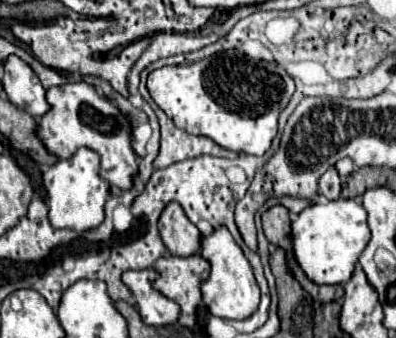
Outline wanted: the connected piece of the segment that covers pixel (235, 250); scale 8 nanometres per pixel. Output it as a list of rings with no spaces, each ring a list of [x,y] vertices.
[[[225,227],[215,229],[209,237],[203,237],[201,255],[211,263],[211,275],[201,285],[203,301],[211,315],[221,319],[247,319],[259,307],[259,285],[253,277],[253,269],[245,259],[241,247],[235,243]]]

